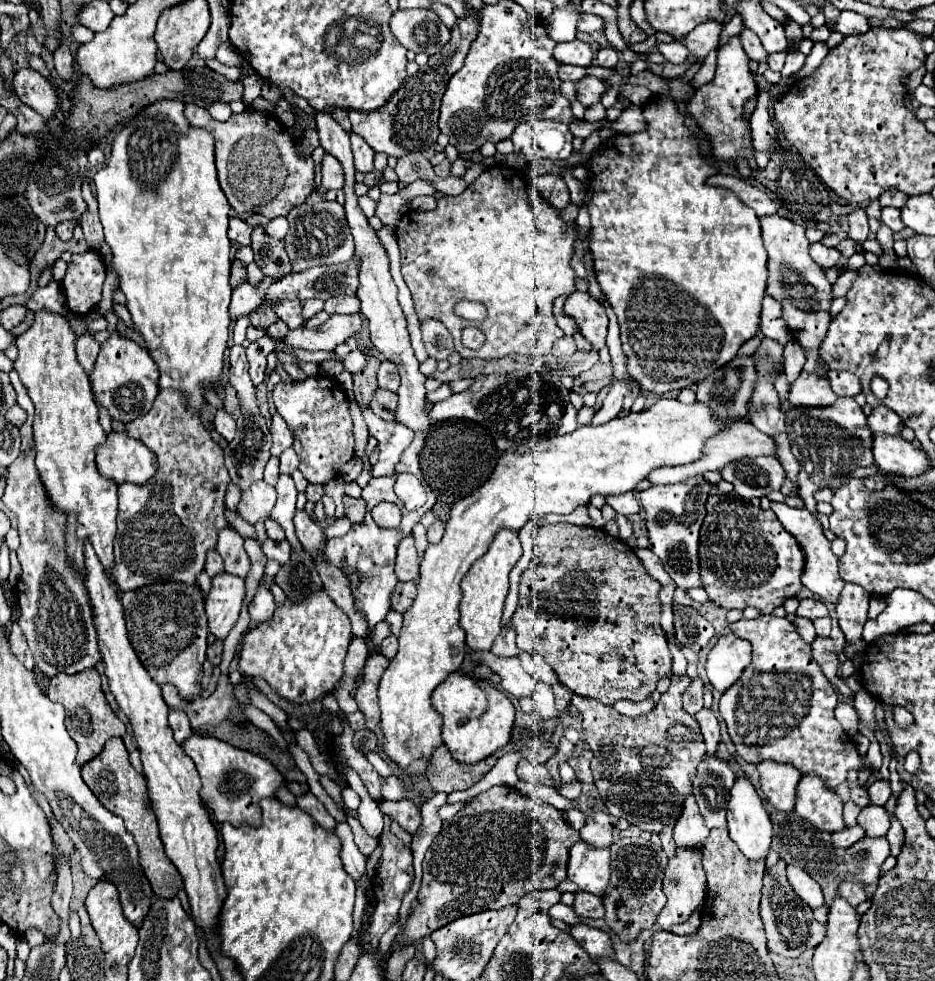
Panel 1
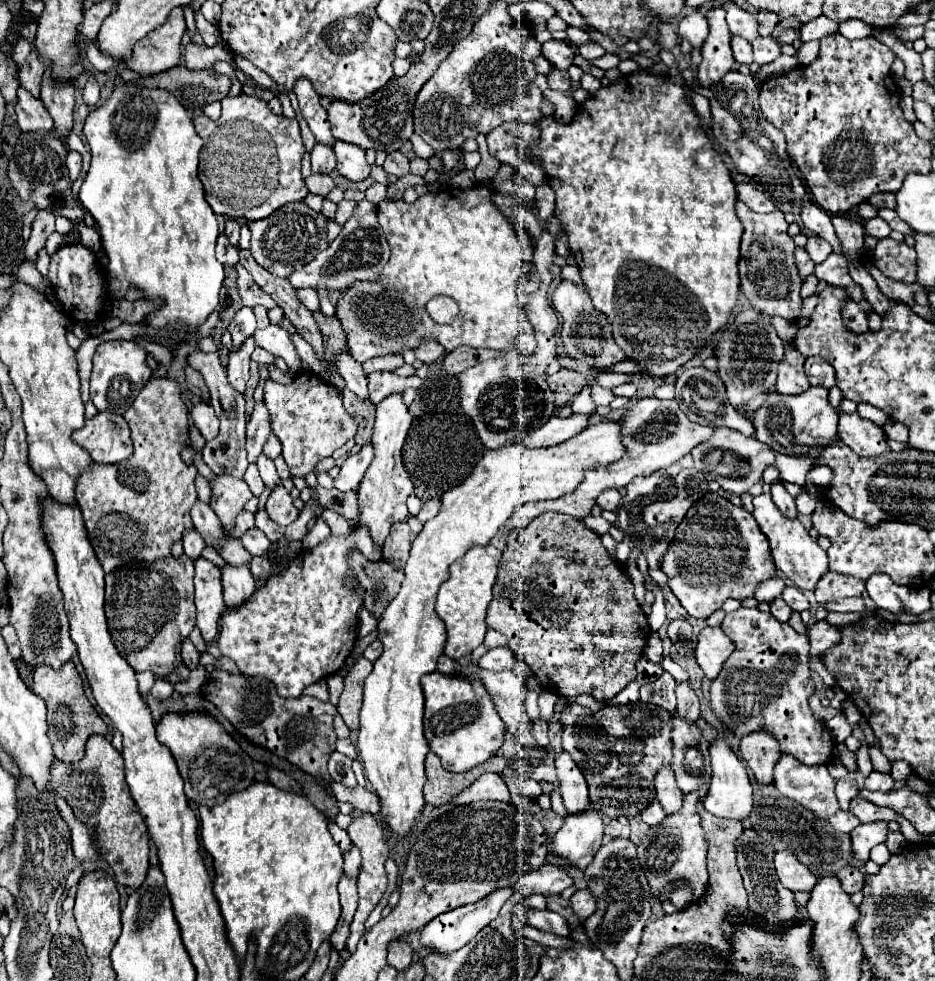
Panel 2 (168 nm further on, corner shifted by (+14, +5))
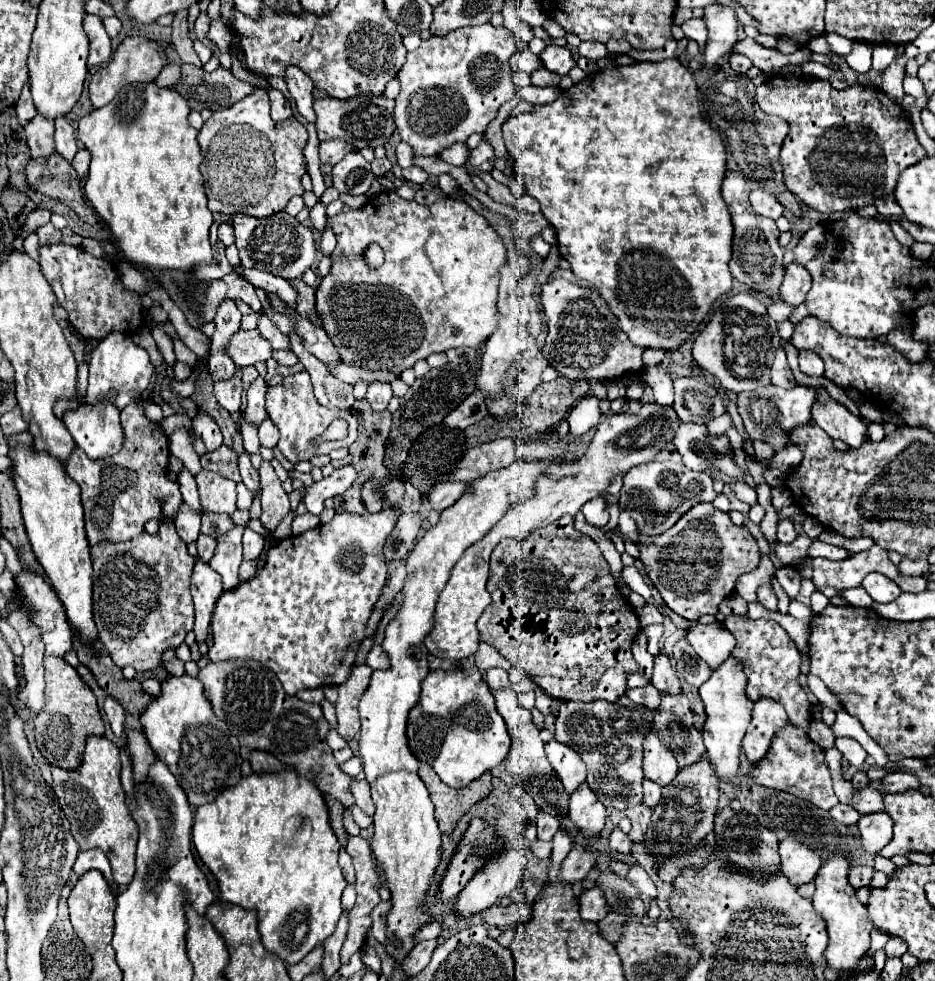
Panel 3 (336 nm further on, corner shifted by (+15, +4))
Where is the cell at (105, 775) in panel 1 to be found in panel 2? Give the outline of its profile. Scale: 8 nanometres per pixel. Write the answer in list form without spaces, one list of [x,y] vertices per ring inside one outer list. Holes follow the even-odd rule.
[[[91,736],[87,740],[85,756],[79,762],[67,764],[55,760],[49,772],[49,790],[65,798],[65,802],[73,808],[77,820],[89,824],[97,840],[95,846],[101,858],[107,860],[107,864],[111,866],[115,880],[123,886],[139,888],[149,868],[149,840],[143,816],[133,802],[123,776],[121,754],[111,746],[105,736]]]

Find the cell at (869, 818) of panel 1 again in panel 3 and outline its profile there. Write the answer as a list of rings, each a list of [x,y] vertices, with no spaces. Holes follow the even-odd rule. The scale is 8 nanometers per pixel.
[[[836,747],[826,749],[824,753],[826,753],[826,763],[828,763],[828,767],[830,767],[830,773],[832,773],[834,793],[836,793],[836,797],[840,799],[840,803],[854,807],[860,815],[870,815],[870,813],[880,813],[880,811],[884,811],[882,793],[880,793],[878,789],[872,789],[872,787],[856,789],[856,787],[850,785],[850,781],[844,777],[842,765],[840,765],[842,753],[840,753]]]

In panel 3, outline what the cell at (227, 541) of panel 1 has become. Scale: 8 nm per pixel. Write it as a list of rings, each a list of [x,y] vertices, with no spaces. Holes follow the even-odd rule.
[[[182,469],[182,473],[178,475],[178,481],[180,481],[180,491],[182,491],[184,503],[186,503],[192,511],[204,513],[204,507],[202,507],[202,503],[200,503],[200,495],[198,495],[196,481],[194,481],[194,477],[188,473],[188,469]]]

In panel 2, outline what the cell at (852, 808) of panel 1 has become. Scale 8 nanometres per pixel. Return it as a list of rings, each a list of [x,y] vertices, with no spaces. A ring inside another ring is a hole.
[[[839,780],[837,782],[837,800],[843,810],[849,808],[849,802],[859,794],[859,786],[853,780]]]

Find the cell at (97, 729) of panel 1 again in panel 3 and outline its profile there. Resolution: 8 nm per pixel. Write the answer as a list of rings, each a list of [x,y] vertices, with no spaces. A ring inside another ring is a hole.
[[[44,657],[46,669],[46,705],[34,719],[36,743],[40,753],[50,765],[62,769],[76,769],[82,763],[84,741],[88,735],[104,735],[104,721],[100,717],[96,697],[88,685],[80,679],[76,669],[60,657]]]

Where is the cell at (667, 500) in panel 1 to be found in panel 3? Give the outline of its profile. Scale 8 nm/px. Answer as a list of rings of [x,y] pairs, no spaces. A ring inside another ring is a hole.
[[[652,461],[634,467],[632,471],[628,471],[628,475],[624,475],[624,485],[620,491],[620,511],[628,513],[636,521],[640,533],[654,537],[676,525],[676,521],[696,503],[714,499],[716,491],[712,489],[710,475],[690,471],[682,463]]]

